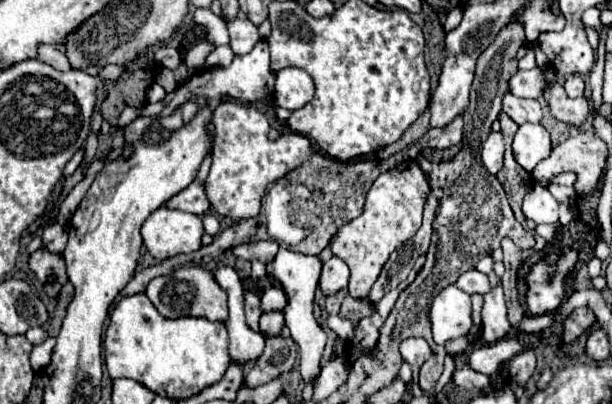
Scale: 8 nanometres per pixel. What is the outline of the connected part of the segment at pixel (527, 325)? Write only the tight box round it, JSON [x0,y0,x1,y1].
[518,314,553,332]

